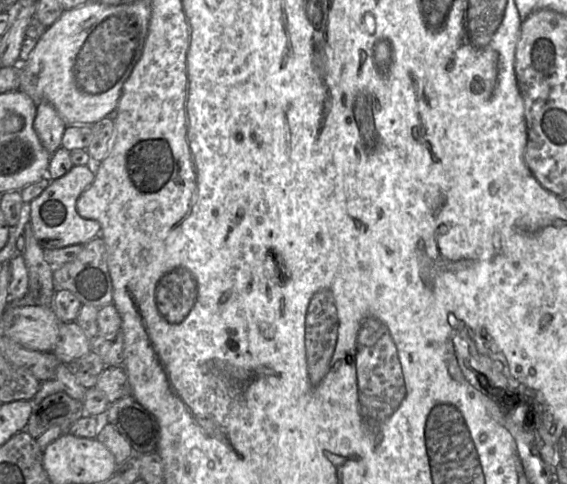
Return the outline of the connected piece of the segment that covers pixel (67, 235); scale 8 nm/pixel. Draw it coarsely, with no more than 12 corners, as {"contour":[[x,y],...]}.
{"contour":[[74,165],[30,202],[43,249],[86,244],[100,223],[81,217],[80,195],[94,180]]}

